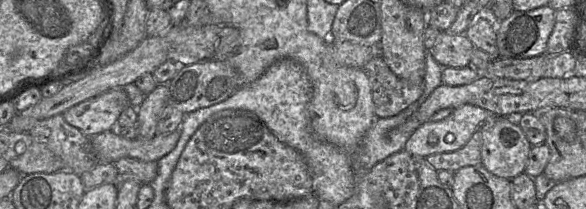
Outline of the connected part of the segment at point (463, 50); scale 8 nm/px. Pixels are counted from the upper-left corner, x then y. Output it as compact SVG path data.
M441 31L430 51L442 67L461 68L470 65L474 45L465 34Z

